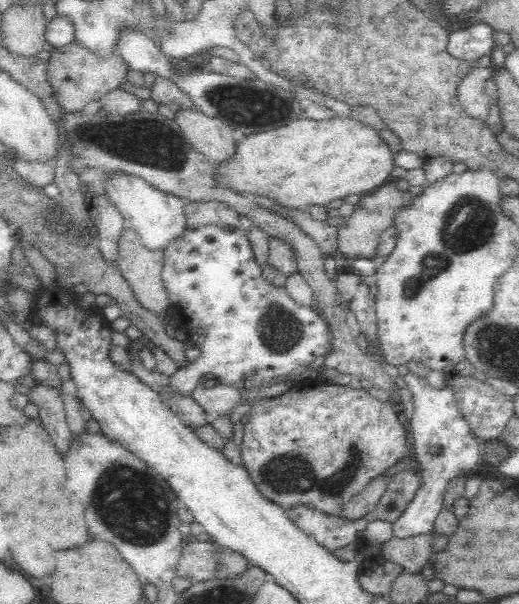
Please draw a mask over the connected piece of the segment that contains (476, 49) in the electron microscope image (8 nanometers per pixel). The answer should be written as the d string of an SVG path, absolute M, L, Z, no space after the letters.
M476 21L450 33L448 51L460 60L478 60L490 55L496 47L495 37L496 32L491 25Z

